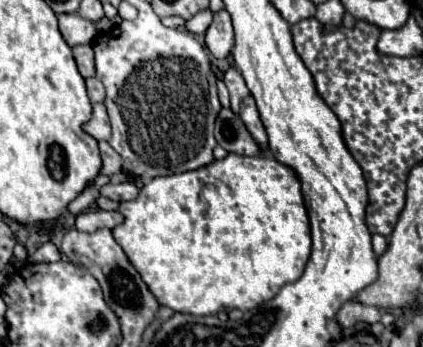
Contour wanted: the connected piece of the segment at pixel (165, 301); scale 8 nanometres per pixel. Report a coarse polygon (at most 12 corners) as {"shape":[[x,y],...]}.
{"shape":[[223,160],[121,202],[159,304],[251,310],[299,280],[295,172]]}

